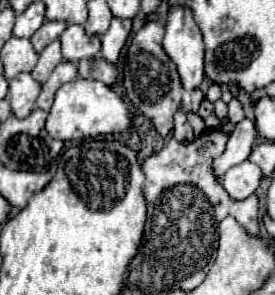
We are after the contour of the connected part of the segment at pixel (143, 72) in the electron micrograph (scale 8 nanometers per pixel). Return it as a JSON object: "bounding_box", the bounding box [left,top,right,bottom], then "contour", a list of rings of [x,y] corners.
{"bounding_box":[125,21,203,137],"contour":[[[151,21],[147,23],[131,41],[131,47],[127,49],[127,57],[125,57],[125,89],[127,89],[127,99],[143,113],[147,115],[155,129],[167,137],[169,131],[173,129],[173,115],[179,109],[185,109],[189,113],[197,113],[199,105],[203,101],[203,93],[201,91],[185,91],[181,87],[175,63],[167,57],[167,53],[161,47],[161,39],[165,35],[165,25],[159,21]]]}

